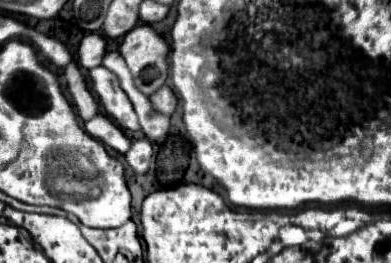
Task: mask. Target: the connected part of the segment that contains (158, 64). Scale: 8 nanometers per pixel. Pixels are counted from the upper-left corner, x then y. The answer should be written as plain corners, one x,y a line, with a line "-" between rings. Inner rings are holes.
139,24
127,32
119,52
125,58
135,88
145,96
151,96
167,82
169,46
151,26

